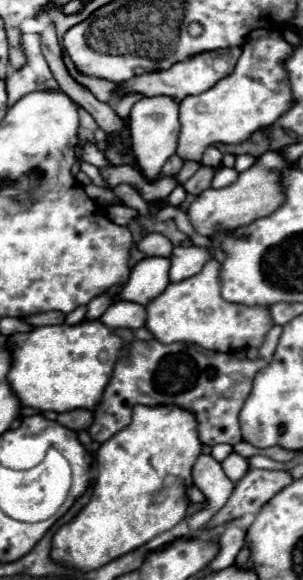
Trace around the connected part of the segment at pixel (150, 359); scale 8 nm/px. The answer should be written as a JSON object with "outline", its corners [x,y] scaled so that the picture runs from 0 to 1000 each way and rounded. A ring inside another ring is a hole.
{"outline":[[[904,562],[865,600],[858,617],[845,624],[818,624],[818,645],[799,645],[799,621],[766,610],[733,607],[686,607],[647,593],[535,593],[521,586],[488,590],[442,590],[429,597],[429,614],[396,621],[376,634],[376,648],[343,672],[337,697],[310,707],[317,724],[290,741],[297,752],[323,762],[350,762],[396,741],[429,731],[429,710],[449,697],[515,700],[515,697],[587,697],[653,721],[653,745],[660,759],[680,769],[713,769],[726,762],[785,766],[799,762],[785,717],[792,707],[825,683],[832,655],[851,638],[898,624],[917,586],[931,576],[931,562]]]}

